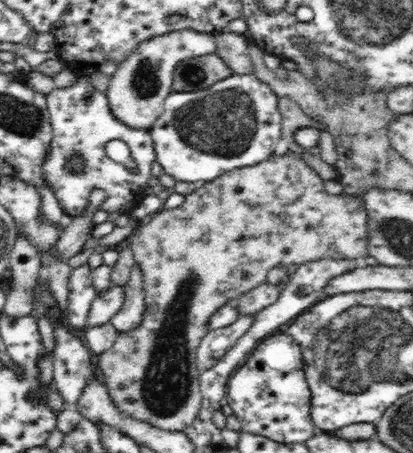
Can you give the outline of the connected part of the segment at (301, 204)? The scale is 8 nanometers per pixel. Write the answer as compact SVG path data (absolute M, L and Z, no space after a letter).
M295 153L287 155L272 155L261 163L253 164L245 169L229 171L211 180L209 183L202 184L194 192L185 196L183 205L173 209L163 209L151 217L147 225L140 225L139 233L128 237L127 242L132 249L137 266L142 271L145 290L145 309L141 315L141 323L133 330L121 331L118 333L115 343L99 354L97 365L103 372L103 384L112 398L113 404L118 406L122 415L145 422L152 427L157 427L162 431L172 433L185 432L190 423L193 423L199 414L202 405L201 383L199 380L201 370L197 366L197 350L203 336L209 331L209 318L226 303L235 302L245 292L251 291L257 285L266 282L269 268L277 265L301 265L313 259L330 257L331 259L365 259L368 255L368 215L363 207L361 199L350 196L349 194L329 195L323 191L323 179L305 163L301 161Z

